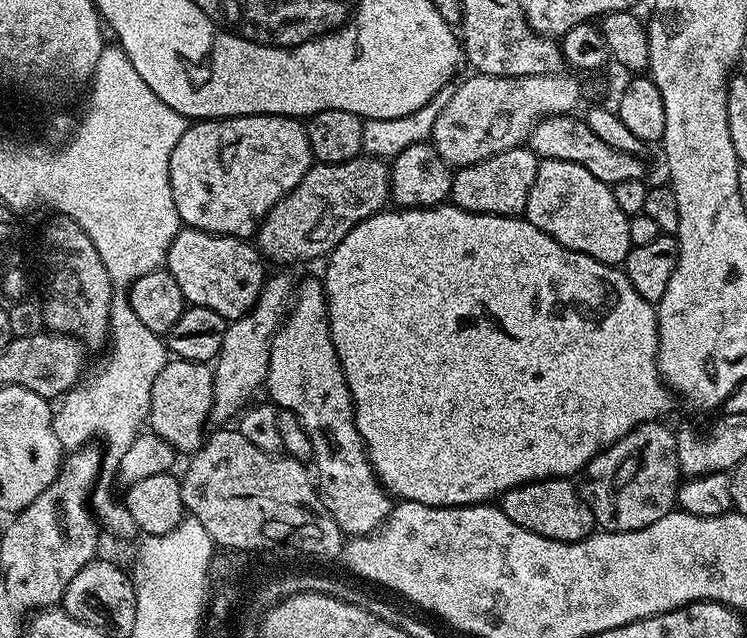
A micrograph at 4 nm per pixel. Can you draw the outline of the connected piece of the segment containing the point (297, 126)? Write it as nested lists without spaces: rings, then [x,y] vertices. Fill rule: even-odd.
[[[230,116],[222,120],[197,120],[189,123],[186,134],[178,138],[178,146],[174,146],[174,154],[170,154],[170,186],[174,194],[174,206],[178,206],[181,225],[197,228],[203,232],[212,232],[215,236],[255,237],[257,228],[272,207],[302,178],[313,166],[312,151],[308,141],[308,129],[299,119],[291,116]]]

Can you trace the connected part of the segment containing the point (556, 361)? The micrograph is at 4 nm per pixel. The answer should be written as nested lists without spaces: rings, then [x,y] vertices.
[[[451,202],[438,204],[434,208],[402,208],[375,212],[370,218],[358,222],[358,226],[354,226],[354,230],[350,230],[350,234],[346,234],[346,238],[342,238],[342,242],[338,242],[338,246],[327,257],[326,263],[328,263],[328,269],[325,270],[324,276],[322,275],[322,283],[324,293],[328,296],[328,325],[334,342],[334,350],[338,354],[340,365],[344,368],[344,377],[352,395],[358,434],[362,438],[364,449],[368,451],[368,461],[376,472],[376,479],[388,491],[388,495],[397,501],[422,502],[426,506],[438,506],[439,508],[487,504],[503,497],[504,493],[509,492],[511,488],[521,488],[523,484],[533,484],[536,480],[575,477],[577,474],[583,473],[584,467],[608,445],[618,442],[640,424],[659,421],[672,408],[673,393],[660,377],[660,367],[656,361],[658,358],[656,308],[647,304],[642,298],[642,294],[638,294],[638,290],[634,290],[634,286],[628,281],[628,276],[619,267],[603,264],[586,254],[578,254],[574,250],[562,247],[557,240],[550,238],[550,234],[538,230],[526,218],[487,216],[477,212],[467,212],[457,208]]]

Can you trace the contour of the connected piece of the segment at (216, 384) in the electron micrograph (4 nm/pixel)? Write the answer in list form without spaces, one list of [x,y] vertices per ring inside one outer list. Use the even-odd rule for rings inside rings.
[[[276,270],[264,282],[264,289],[256,305],[247,316],[239,316],[231,321],[226,330],[226,338],[222,338],[222,350],[214,361],[212,373],[212,414],[211,423],[224,426],[235,421],[246,405],[253,399],[256,391],[261,391],[262,385],[268,378],[268,363],[272,349],[272,337],[276,335],[277,328],[288,315],[294,295],[294,280],[287,276],[287,271]]]

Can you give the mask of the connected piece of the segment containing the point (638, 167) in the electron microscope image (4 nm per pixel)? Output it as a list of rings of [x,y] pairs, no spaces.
[[[572,114],[562,116],[546,116],[537,122],[532,128],[532,134],[528,137],[526,144],[537,156],[546,160],[565,160],[574,162],[578,166],[586,166],[594,178],[598,178],[608,185],[627,180],[644,180],[644,164],[639,159],[639,155],[631,152],[619,152],[614,150],[614,146],[606,146],[594,130],[590,130],[587,119],[580,118]]]

